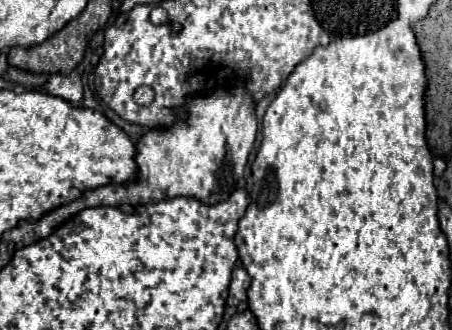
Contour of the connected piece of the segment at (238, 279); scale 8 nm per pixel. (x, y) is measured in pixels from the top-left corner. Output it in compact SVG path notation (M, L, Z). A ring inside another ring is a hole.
M235 267L233 269L233 277L231 277L231 285L229 285L229 295L227 295L227 305L243 305L247 301L247 289L249 289L249 281L251 277L247 275L247 271L243 267Z

